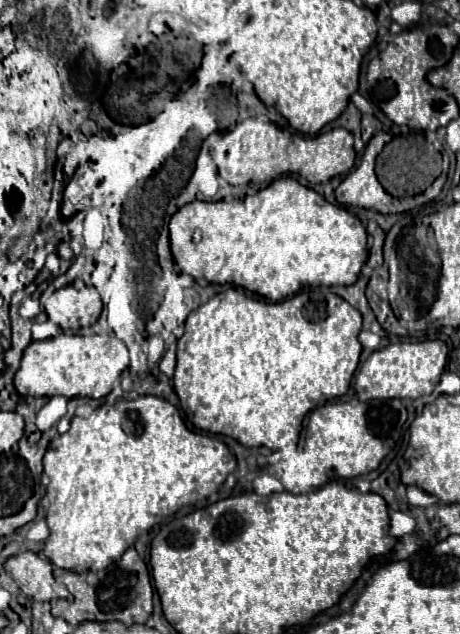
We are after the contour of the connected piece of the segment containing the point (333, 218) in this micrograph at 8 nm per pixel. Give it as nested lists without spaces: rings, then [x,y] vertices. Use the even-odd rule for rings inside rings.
[[[291,175],[279,177],[254,196],[246,196],[244,202],[190,202],[170,218],[168,228],[172,256],[182,272],[190,274],[192,278],[204,278],[206,282],[214,284],[232,282],[234,286],[240,286],[270,302],[284,300],[292,294],[314,286],[354,284],[362,264],[368,258],[368,234],[362,222],[356,216],[352,216],[345,207],[326,202],[318,192],[302,185]],[[194,228],[202,232],[202,240],[198,244],[194,244],[188,238],[188,234],[194,234]]]

